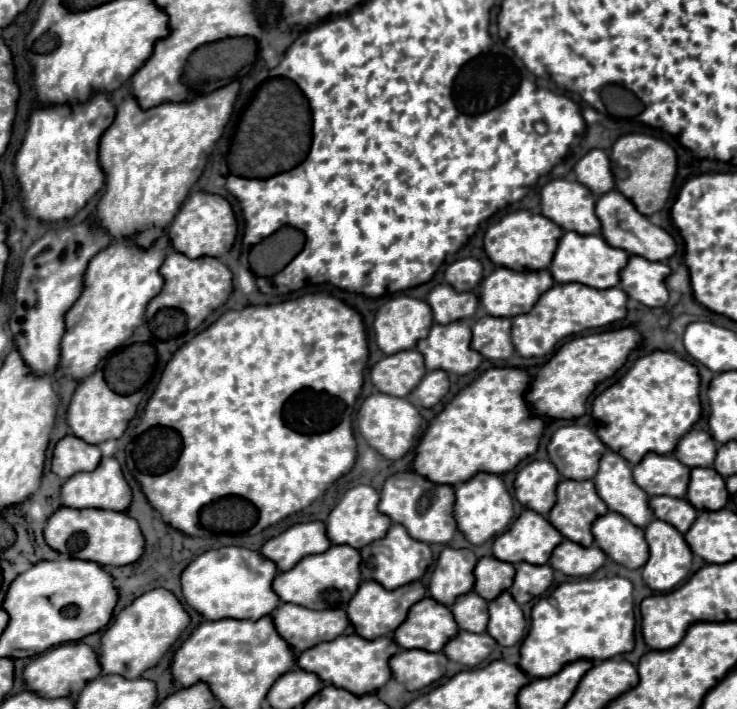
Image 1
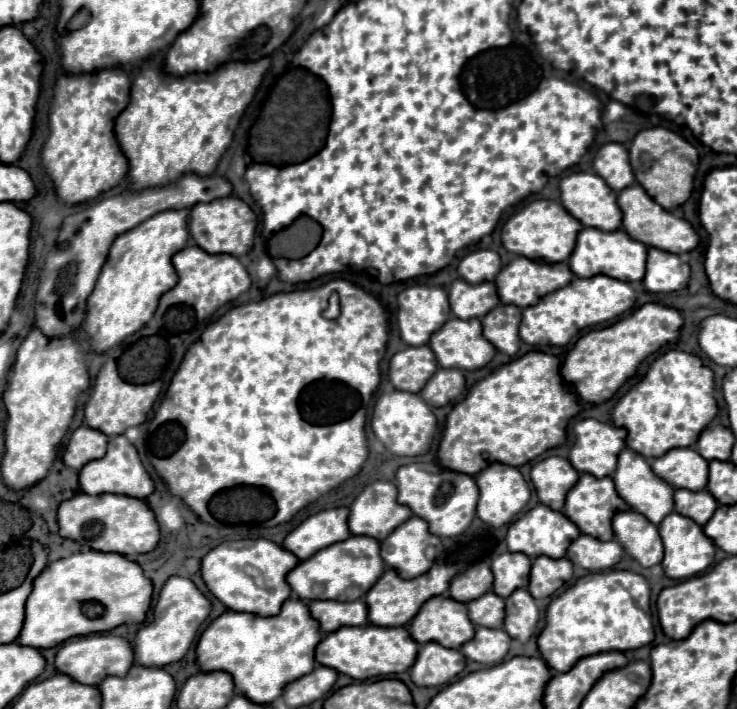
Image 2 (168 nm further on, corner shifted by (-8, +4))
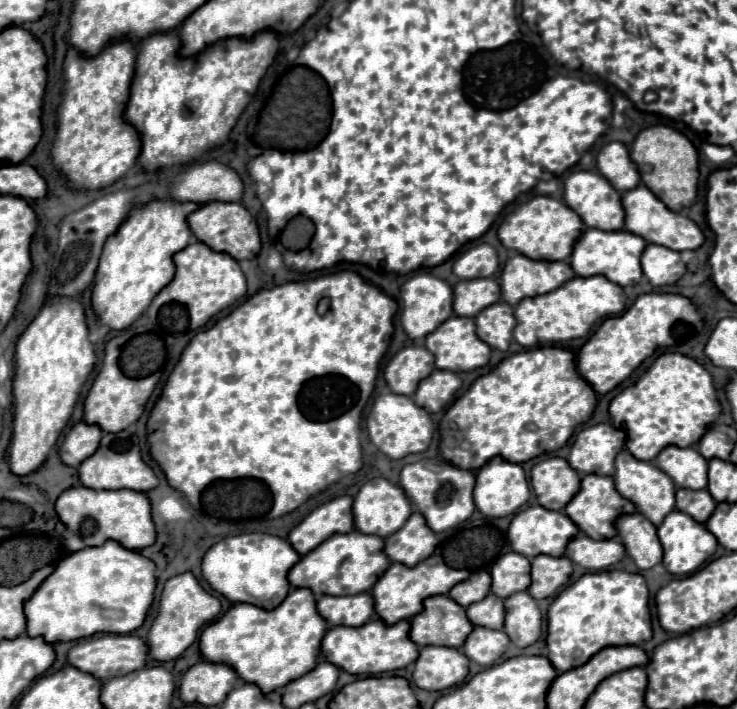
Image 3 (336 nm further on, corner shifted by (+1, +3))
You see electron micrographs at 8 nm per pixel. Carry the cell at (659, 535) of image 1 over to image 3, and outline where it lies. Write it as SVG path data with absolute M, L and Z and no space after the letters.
M673 510L663 520L663 524L657 528L657 534L659 534L659 540L661 540L663 550L665 550L663 566L671 574L677 574L677 576L695 572L717 550L717 538L707 530L707 526L697 522L697 520L693 520L689 514L681 512L681 510Z

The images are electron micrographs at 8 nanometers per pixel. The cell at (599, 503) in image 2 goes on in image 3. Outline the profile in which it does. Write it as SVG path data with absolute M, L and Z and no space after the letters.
M589 474L581 480L581 490L573 496L573 500L567 504L565 508L565 514L593 540L609 540L613 538L617 532L615 532L615 520L621 516L621 514L633 514L637 512L635 504L631 508L631 500L623 498L617 488L615 488L615 482L611 476L597 476L597 474Z

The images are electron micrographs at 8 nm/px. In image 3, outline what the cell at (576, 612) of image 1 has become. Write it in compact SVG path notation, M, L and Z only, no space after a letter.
M623 570L583 574L555 598L549 606L547 620L549 660L559 672L583 666L607 646L635 646L653 636L647 582L641 574L629 574Z

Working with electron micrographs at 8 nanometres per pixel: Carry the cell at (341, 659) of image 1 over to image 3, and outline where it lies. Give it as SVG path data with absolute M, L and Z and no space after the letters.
M381 618L369 620L367 624L359 626L359 628L351 628L351 626L333 626L327 630L323 642L321 642L321 654L335 666L339 666L341 670L349 672L349 674L383 674L383 672L393 672L399 668L409 666L411 662L417 660L419 656L419 646L411 644L411 638L407 636L409 632L409 620L401 620L397 624L387 626Z

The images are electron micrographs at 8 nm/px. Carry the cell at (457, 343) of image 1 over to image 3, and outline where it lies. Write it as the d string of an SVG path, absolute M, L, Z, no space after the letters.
M451 316L425 340L425 348L435 356L435 366L451 372L469 372L489 362L491 346L475 334L475 320Z

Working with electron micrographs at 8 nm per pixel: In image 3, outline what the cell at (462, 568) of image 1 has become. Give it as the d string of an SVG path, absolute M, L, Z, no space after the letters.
M483 570L483 572L475 572L471 578L459 582L457 586L453 586L449 596L457 604L467 608L469 604L483 600L489 594L489 588L491 588L491 576L487 576L487 572Z

